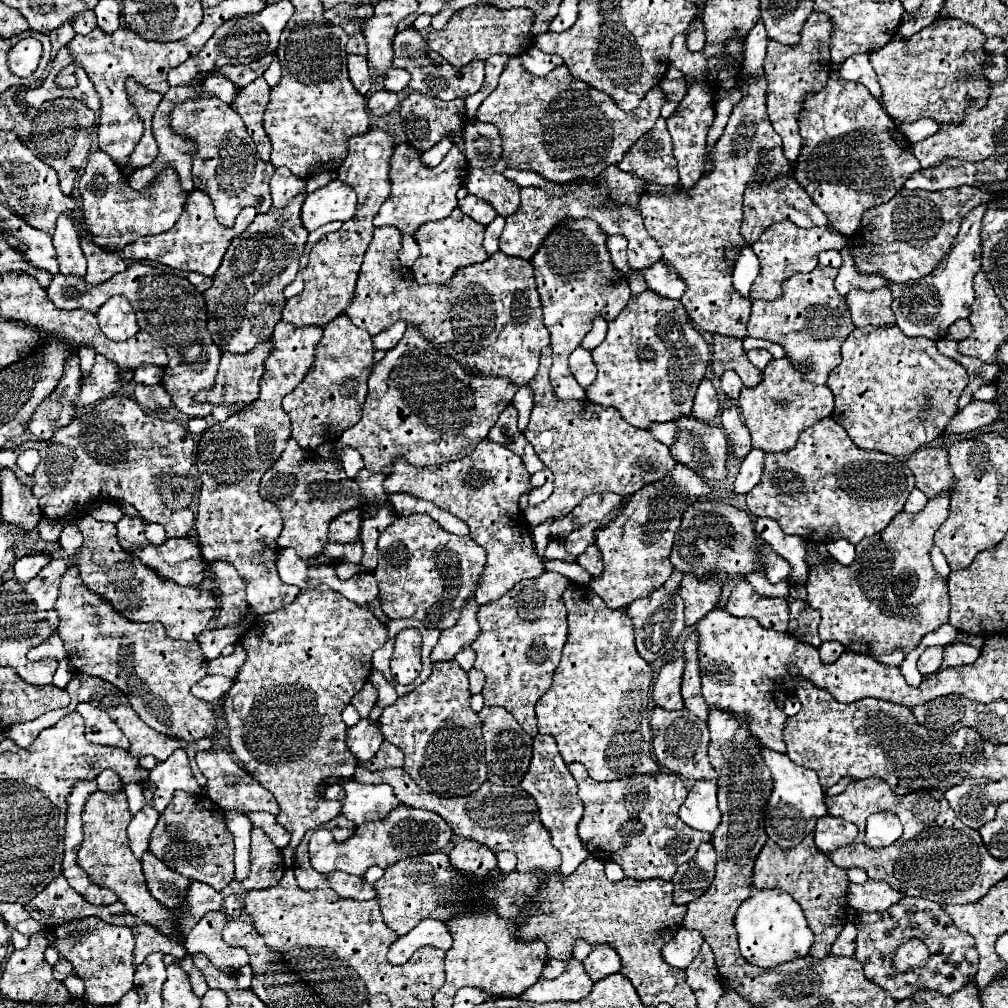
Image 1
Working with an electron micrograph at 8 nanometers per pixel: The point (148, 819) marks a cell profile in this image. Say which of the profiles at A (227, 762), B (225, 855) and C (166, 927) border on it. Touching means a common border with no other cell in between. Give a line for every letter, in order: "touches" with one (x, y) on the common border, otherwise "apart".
A: apart
B: touches (151, 831)
C: touches (128, 840)

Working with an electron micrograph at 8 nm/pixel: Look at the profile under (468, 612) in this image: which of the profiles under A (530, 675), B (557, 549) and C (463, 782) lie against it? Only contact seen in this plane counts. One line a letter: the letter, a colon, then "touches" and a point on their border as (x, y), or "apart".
A: touches (478, 626)
B: apart
C: touches (443, 661)

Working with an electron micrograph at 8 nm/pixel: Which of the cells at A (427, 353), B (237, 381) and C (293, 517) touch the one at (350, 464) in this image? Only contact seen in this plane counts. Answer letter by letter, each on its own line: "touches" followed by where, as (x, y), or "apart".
A: touches (353, 449)
B: apart
C: touches (345, 473)

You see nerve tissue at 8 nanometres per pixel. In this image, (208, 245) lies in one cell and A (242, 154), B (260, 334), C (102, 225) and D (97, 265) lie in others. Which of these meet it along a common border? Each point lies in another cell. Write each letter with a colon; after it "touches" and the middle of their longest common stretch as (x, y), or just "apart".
A: touches (214, 209)
B: touches (230, 243)
C: touches (162, 231)
D: touches (123, 257)

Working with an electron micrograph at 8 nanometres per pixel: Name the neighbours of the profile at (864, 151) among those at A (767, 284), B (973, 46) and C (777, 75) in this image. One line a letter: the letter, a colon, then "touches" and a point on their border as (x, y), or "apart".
A: touches (841, 233)
B: touches (887, 112)
C: touches (802, 109)

